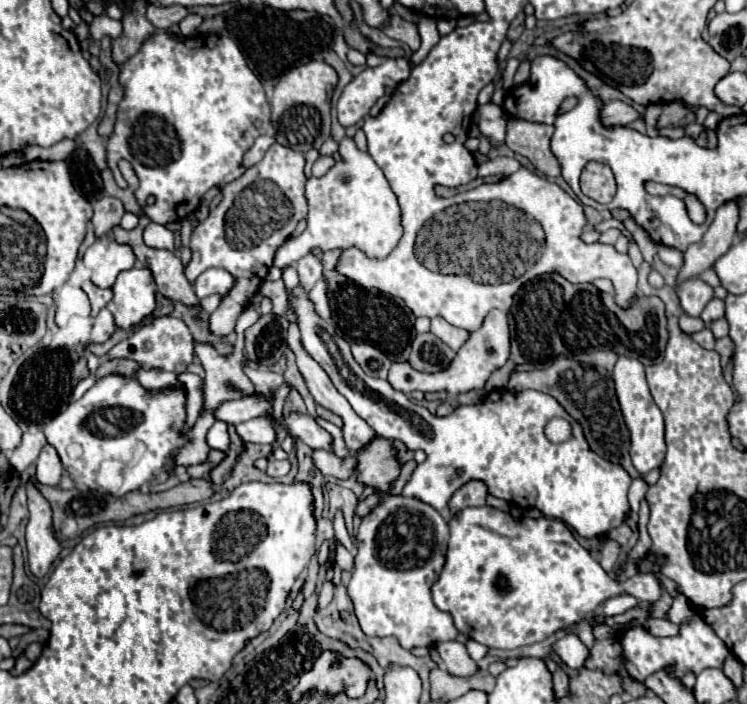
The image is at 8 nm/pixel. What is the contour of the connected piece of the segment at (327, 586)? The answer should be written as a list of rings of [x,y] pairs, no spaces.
[[[329,579],[323,581],[323,587],[319,591],[319,607],[327,607],[333,599],[333,583]]]

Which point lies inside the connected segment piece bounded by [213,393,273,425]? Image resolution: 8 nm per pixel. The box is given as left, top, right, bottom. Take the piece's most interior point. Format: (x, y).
(232, 412)

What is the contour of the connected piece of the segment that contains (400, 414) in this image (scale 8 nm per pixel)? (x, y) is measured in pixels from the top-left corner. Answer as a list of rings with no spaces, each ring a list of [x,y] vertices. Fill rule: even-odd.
[[[301,287],[293,289],[291,307],[297,313],[305,351],[325,369],[353,411],[357,411],[377,435],[401,439],[409,449],[423,449],[427,453],[427,459],[417,465],[413,477],[403,487],[403,495],[417,497],[445,513],[457,489],[469,483],[469,479],[481,479],[489,495],[519,507],[537,507],[545,517],[561,519],[587,539],[603,537],[625,521],[629,513],[627,491],[631,477],[621,465],[613,465],[589,449],[581,423],[551,395],[533,389],[499,389],[491,391],[479,405],[457,407],[451,415],[437,417],[425,407],[411,403],[405,393],[393,391],[389,381],[365,375],[351,355],[351,345],[335,333],[333,323],[323,321],[313,311],[313,303]],[[553,417],[567,419],[573,427],[573,435],[565,443],[555,445],[543,433],[547,421]]]

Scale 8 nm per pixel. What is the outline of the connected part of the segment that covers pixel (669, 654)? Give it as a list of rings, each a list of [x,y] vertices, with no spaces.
[[[699,617],[691,619],[689,623],[683,623],[681,633],[677,637],[665,637],[665,639],[649,635],[643,627],[631,627],[621,637],[621,645],[625,649],[627,671],[637,681],[645,681],[645,677],[669,665],[673,667],[673,673],[677,677],[683,677],[687,671],[701,673],[707,667],[723,667],[723,661],[729,653],[729,649],[725,647],[725,643],[721,643],[717,633]]]

